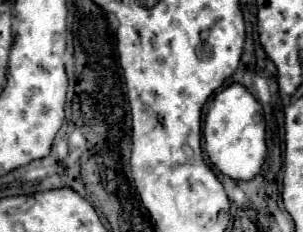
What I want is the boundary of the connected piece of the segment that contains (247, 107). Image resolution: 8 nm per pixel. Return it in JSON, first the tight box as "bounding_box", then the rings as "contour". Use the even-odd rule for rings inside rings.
{"bounding_box":[203,83,265,181],"contour":[[[231,83],[215,93],[203,125],[205,151],[211,163],[227,177],[237,181],[253,179],[265,161],[265,121],[257,99],[239,83]]]}

